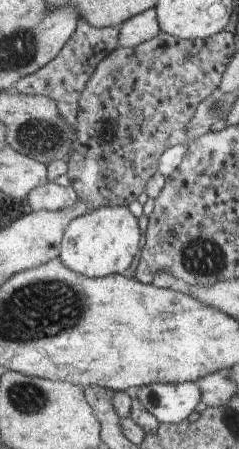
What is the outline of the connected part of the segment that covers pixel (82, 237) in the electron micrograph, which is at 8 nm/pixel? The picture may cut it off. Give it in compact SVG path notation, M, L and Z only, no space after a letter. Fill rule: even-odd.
M127 206L99 207L76 218L68 227L61 245L63 262L88 277L101 278L126 273L140 251L142 231L138 218Z

